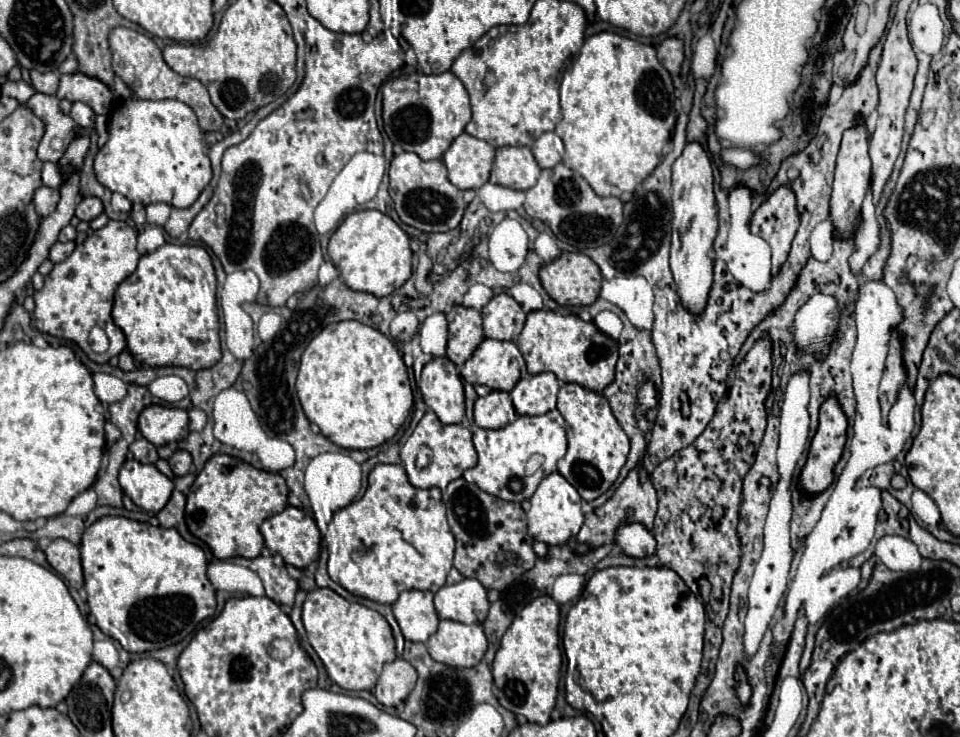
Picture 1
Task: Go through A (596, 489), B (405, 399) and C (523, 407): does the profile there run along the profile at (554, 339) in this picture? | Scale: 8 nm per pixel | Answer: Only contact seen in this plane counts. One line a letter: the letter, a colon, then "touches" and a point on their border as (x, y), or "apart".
A: touches (582, 386)
B: apart
C: touches (545, 371)

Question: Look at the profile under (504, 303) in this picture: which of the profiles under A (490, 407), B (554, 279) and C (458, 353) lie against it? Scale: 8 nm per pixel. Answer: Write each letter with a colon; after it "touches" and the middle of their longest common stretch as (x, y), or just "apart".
A: apart
B: apart
C: touches (481, 324)

